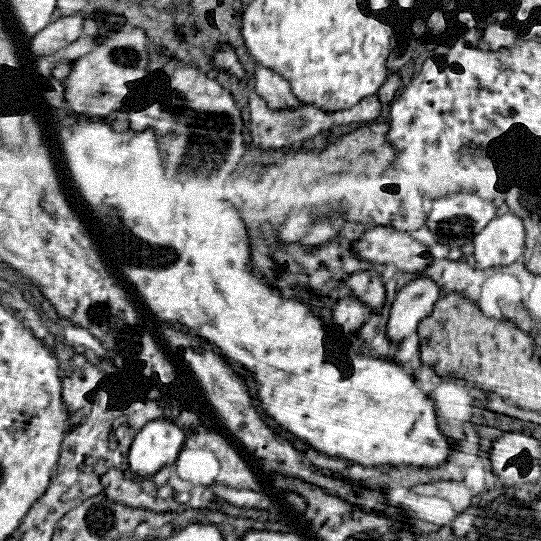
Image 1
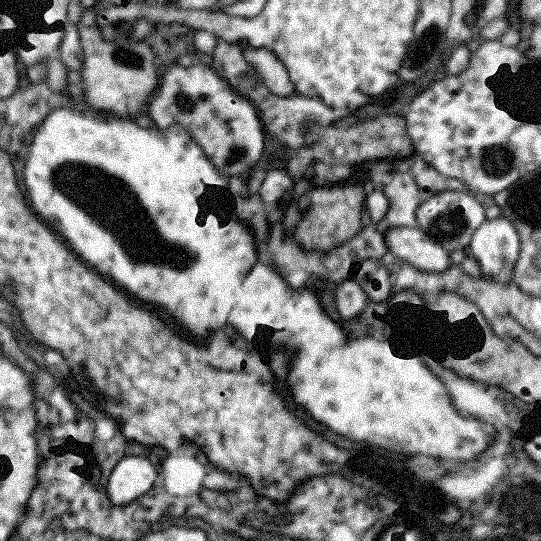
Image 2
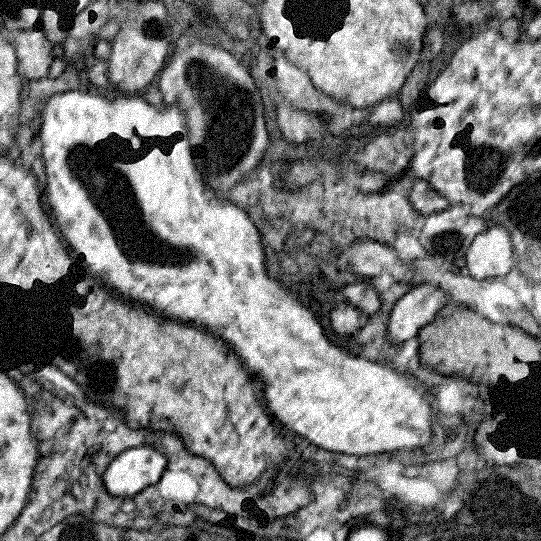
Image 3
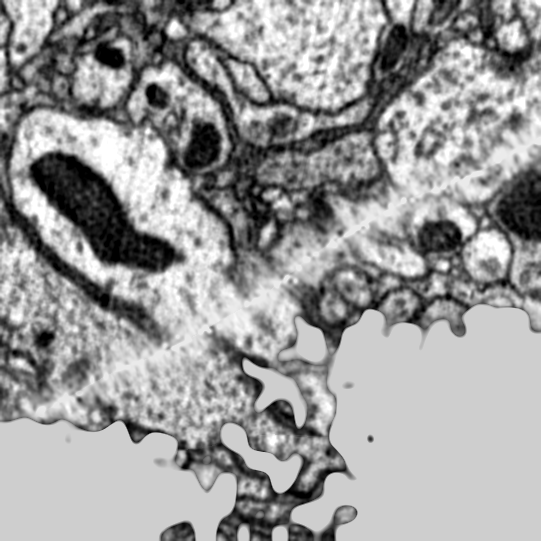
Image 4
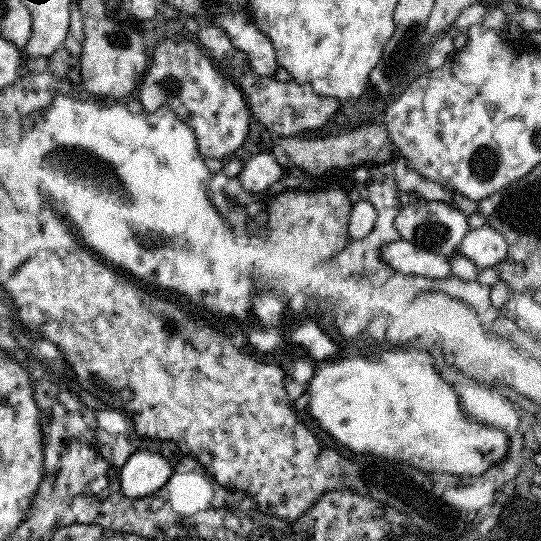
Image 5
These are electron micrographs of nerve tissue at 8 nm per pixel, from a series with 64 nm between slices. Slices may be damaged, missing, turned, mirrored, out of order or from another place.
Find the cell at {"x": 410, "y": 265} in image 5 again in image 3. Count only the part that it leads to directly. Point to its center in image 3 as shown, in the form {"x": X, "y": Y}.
{"x": 366, "y": 259}

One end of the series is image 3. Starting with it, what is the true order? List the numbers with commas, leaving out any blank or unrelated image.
3, 1, 4, 2, 5

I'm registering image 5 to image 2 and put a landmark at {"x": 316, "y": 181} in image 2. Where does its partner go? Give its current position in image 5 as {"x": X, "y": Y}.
{"x": 294, "y": 194}

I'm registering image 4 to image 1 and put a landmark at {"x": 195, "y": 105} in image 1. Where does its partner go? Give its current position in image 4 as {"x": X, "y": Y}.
{"x": 182, "y": 103}

